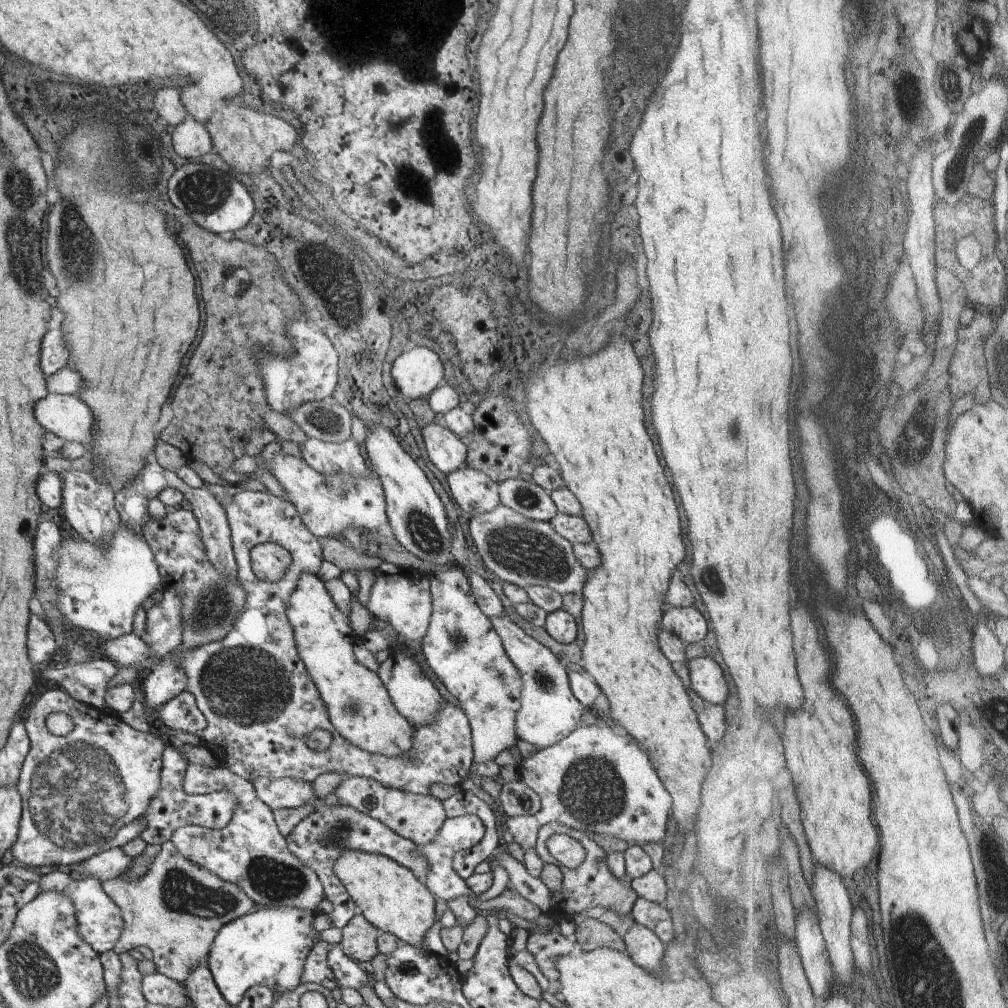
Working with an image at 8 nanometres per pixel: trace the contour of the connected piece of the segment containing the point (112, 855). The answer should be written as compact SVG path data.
M121 846L113 847L82 861L80 866L76 866L76 870L104 882L120 877L122 873L129 869L133 858L128 856Z

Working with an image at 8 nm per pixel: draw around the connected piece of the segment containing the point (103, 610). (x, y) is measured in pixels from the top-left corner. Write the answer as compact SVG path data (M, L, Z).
M122 524L104 549L94 543L84 541L76 535L74 535L74 540L63 540L60 547L59 565L54 576L59 588L57 607L61 612L63 625L69 631L78 634L82 630L96 632L102 642L133 632L135 612L156 589L162 588L163 577L151 546L142 535L138 535Z

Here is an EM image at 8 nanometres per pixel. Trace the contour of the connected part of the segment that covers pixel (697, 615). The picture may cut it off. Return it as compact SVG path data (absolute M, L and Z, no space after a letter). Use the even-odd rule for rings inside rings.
M695 605L689 607L665 606L662 615L662 629L678 635L683 642L694 644L706 636L708 622Z

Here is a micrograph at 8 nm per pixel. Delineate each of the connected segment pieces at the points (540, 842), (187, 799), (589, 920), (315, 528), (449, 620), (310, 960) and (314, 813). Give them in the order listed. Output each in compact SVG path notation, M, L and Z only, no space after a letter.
M560 821L549 822L548 824L542 825L538 831L537 843L534 849L543 862L555 862L554 856L552 856L547 849L546 841L556 833L569 834L572 838L579 840L586 849L586 858L582 861L582 864L575 869L569 869L564 865L558 864L562 871L563 879L562 884L560 884L560 890L551 892L552 912L554 914L563 914L570 919L575 916L581 916L581 913L588 912L588 909L603 908L611 910L621 917L630 916L633 904L639 896L631 887L631 881L628 878L616 878L616 876L610 872L605 850L597 844L587 832L570 828Z
M167 753L164 757L164 770L160 773L160 792L151 800L149 807L142 815L148 823L142 837L149 845L161 845L171 840L175 830L186 825L200 825L207 829L224 828L232 818L237 800L226 791L203 792L200 795L189 795L184 792L183 778L189 762L179 754Z
M586 917L576 926L572 939L580 944L583 952L600 947L608 947L620 952L627 950L622 934L592 917Z
M282 450L272 460L272 472L296 507L304 526L318 538L340 537L341 532L350 527L376 531L389 523L383 486L376 472L374 478L370 471L364 477L345 473L324 476L310 468L304 459L287 455Z
M452 566L450 570L430 574L431 597L433 611L428 630L421 640L422 654L427 665L432 669L464 711L471 726L474 738L473 762L487 763L504 750L516 745L516 715L521 707L522 679L520 671L512 664L503 647L503 642L494 630L492 621L478 608L469 585L469 579L462 569Z
M320 940L312 948L303 966L302 983L321 984L330 990L336 988L337 980L327 963L327 956L332 947L327 941Z
M334 805L326 808L320 806L312 810L285 837L288 850L304 866L311 868L322 883L325 900L328 905L328 915L333 926L342 928L359 912L357 904L348 894L346 887L333 871L336 859L348 849L360 849L367 853L378 853L394 859L402 866L409 868L422 883L429 869L428 859L419 851L418 845L403 836L396 834L380 820L364 815L349 805Z

